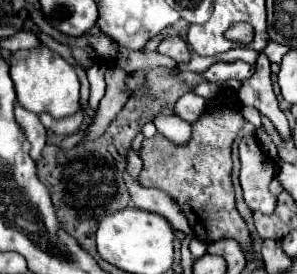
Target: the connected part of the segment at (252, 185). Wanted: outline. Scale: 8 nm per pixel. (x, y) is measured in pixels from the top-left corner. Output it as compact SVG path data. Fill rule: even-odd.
M241 139L239 141L239 157L241 157L241 187L245 203L259 213L271 215L277 203L277 197L269 191L269 183L275 177L273 159L259 147L257 139Z

